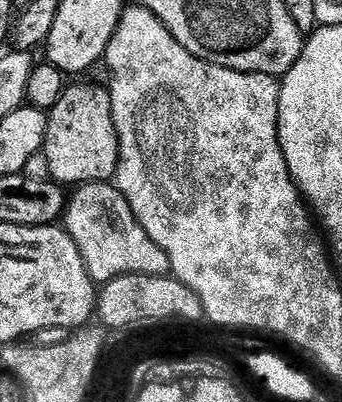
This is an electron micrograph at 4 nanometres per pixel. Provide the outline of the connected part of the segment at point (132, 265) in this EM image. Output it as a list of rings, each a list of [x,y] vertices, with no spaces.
[[[87,182],[69,195],[64,211],[64,229],[76,244],[86,265],[88,276],[95,284],[110,282],[125,274],[144,276],[169,275],[168,256],[151,240],[136,220],[128,200],[110,182]]]

